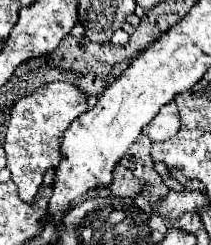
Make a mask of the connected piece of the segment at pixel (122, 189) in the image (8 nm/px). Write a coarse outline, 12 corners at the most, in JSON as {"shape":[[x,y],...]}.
{"shape":[[124,167],[114,169],[114,181],[106,193],[134,197],[140,193],[138,181]]}

